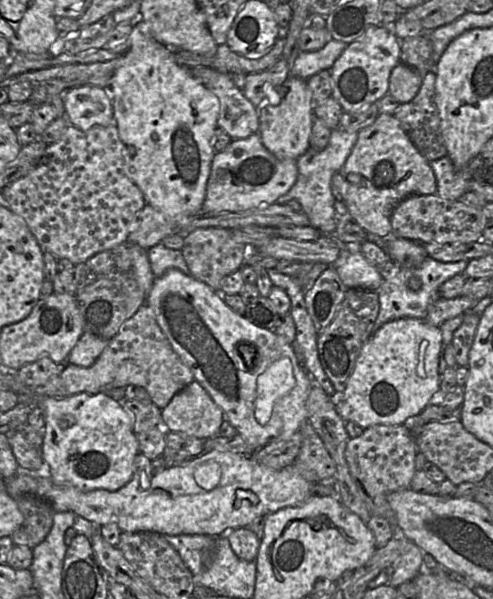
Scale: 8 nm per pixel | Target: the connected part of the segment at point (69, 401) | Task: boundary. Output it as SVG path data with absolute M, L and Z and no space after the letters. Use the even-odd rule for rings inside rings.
M82 392L67 397L44 396L36 399L36 404L45 413L42 456L50 466L50 477L55 483L72 485L81 491L97 489L117 491L131 480L134 475L134 459L140 451L136 434L132 428L132 417L122 402L118 402L104 392L97 394ZM66 415L73 416L75 423L62 428L60 421Z

